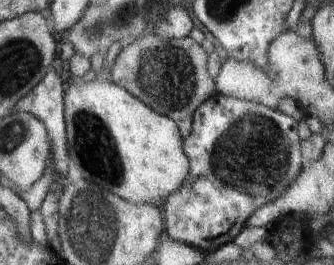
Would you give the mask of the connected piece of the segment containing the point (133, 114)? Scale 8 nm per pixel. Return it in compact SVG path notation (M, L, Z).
M97 77L91 82L73 78L71 87L64 92L64 120L66 123L66 148L69 161L79 170L85 181L96 183L105 191L121 199L138 204L157 205L169 194L178 190L188 174L188 161L182 148L183 138L175 122L151 111L127 90L107 77Z

